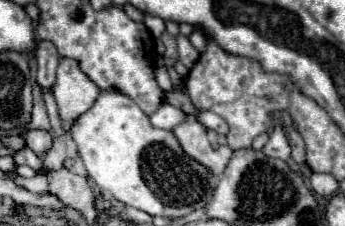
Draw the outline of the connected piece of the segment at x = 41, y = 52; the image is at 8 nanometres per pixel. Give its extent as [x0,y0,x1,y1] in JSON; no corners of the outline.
[36,39,60,89]

